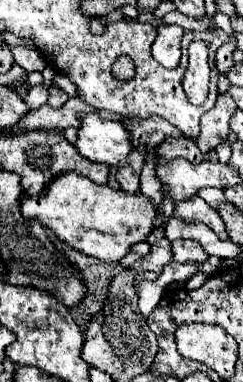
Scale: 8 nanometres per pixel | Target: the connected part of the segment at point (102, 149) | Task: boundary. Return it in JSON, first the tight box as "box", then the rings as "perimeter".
{"box":[75,114,133,166],"perimeter":[[[81,114],[75,148],[83,158],[91,162],[125,166],[127,154],[133,146],[121,122],[105,120],[99,114]]]}

